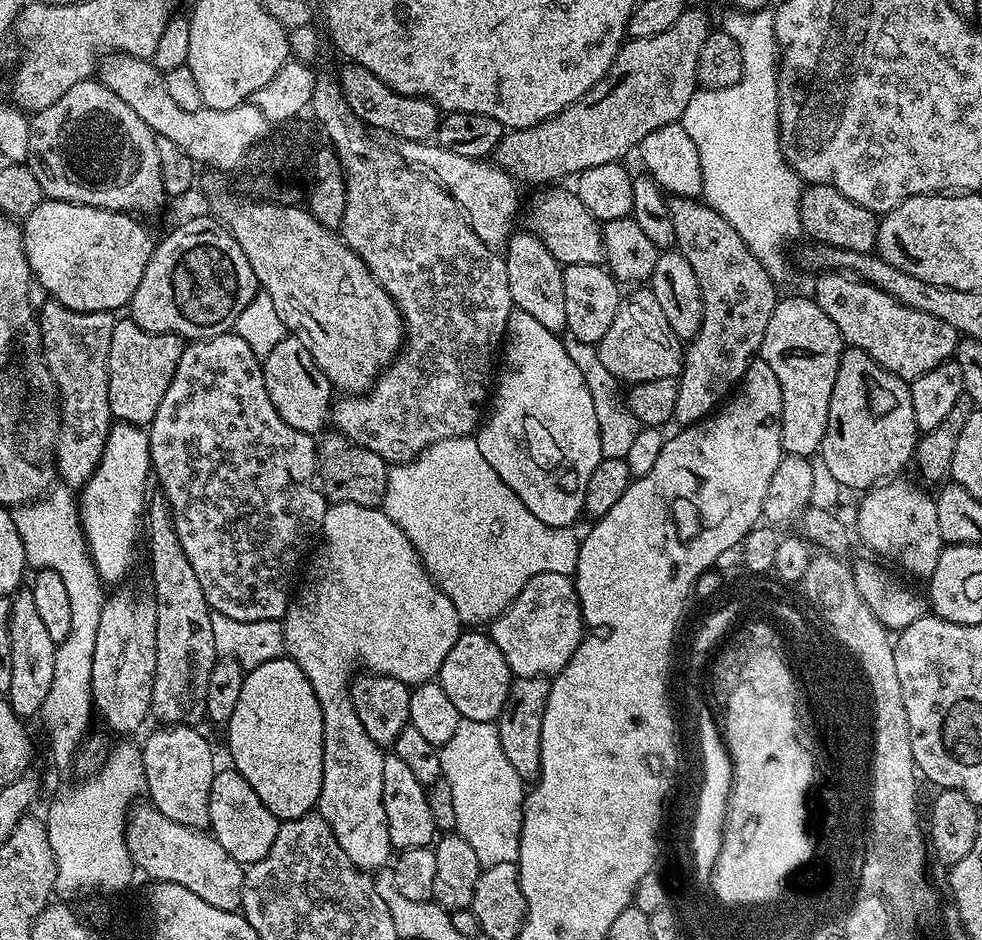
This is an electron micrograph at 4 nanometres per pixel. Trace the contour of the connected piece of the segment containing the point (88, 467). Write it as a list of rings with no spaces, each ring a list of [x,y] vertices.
[[[51,298],[45,301],[38,308],[40,333],[46,366],[55,383],[62,413],[60,436],[56,439],[56,471],[63,483],[83,486],[102,458],[108,429],[114,423],[108,389],[108,355],[117,317],[111,312],[70,310]]]

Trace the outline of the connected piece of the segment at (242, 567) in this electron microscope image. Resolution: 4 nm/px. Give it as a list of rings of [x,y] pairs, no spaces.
[[[223,332],[214,338],[194,340],[184,345],[184,353],[178,362],[178,370],[170,382],[170,390],[162,397],[162,406],[158,406],[158,414],[154,414],[152,423],[147,425],[150,442],[150,458],[154,480],[160,483],[159,491],[167,498],[174,518],[174,526],[178,530],[178,542],[182,542],[182,550],[186,550],[186,558],[190,558],[190,566],[194,566],[194,575],[202,586],[202,594],[206,594],[206,602],[213,612],[221,612],[239,622],[262,622],[263,620],[283,621],[288,605],[294,596],[291,588],[296,571],[305,563],[314,538],[319,537],[320,527],[326,518],[329,501],[318,483],[318,444],[313,433],[294,430],[294,426],[282,422],[282,414],[274,410],[274,402],[270,402],[270,394],[266,394],[264,366],[261,357],[246,346],[246,341],[236,333]]]

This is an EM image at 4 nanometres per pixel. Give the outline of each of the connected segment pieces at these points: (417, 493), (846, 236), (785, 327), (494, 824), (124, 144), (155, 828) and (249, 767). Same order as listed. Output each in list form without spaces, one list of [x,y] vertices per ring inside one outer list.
[[[472,436],[446,438],[442,442],[434,442],[409,464],[391,465],[388,470],[388,485],[386,486],[382,511],[397,524],[402,530],[402,534],[406,534],[406,538],[410,538],[410,542],[416,547],[420,561],[424,563],[424,568],[433,582],[442,589],[446,598],[450,598],[450,602],[454,602],[454,610],[458,614],[461,625],[464,626],[491,625],[493,620],[500,617],[501,612],[505,612],[509,608],[514,602],[514,598],[518,598],[518,594],[524,589],[526,582],[530,582],[530,578],[538,578],[538,574],[572,576],[578,566],[581,537],[575,536],[575,531],[572,528],[555,528],[554,526],[546,526],[546,522],[538,522],[538,518],[534,518],[534,514],[530,514],[530,510],[526,510],[526,506],[518,498],[518,494],[514,494],[514,490],[510,490],[510,486],[506,486],[506,482],[502,482],[502,478],[498,478],[498,474],[494,474],[494,466],[490,466],[490,462],[486,462],[482,450],[478,450],[478,442]]]
[[[808,184],[800,196],[800,231],[817,245],[870,252],[876,247],[879,229],[877,213],[866,210],[866,206],[858,206],[858,202],[850,202],[850,198],[834,190],[834,186]]]
[[[788,296],[777,299],[774,314],[766,322],[759,359],[774,370],[778,386],[782,386],[782,426],[780,446],[789,456],[815,457],[820,451],[822,434],[826,434],[826,418],[830,410],[830,390],[838,374],[838,362],[845,350],[838,326],[826,318],[815,299]]]
[[[461,719],[450,742],[439,750],[440,775],[454,794],[455,831],[470,842],[484,868],[499,866],[501,862],[516,864],[520,859],[526,784],[506,759],[495,723]]]
[[[93,78],[70,86],[54,106],[35,113],[29,119],[30,154],[28,167],[34,170],[38,186],[42,186],[45,197],[50,200],[61,200],[71,204],[89,204],[95,208],[105,208],[111,212],[156,212],[166,203],[162,186],[162,166],[158,166],[158,146],[156,133],[114,94],[99,79]]]
[[[150,802],[143,803],[137,803],[131,809],[128,826],[124,829],[133,865],[139,871],[141,868],[149,876],[149,881],[186,886],[190,894],[198,894],[202,902],[210,902],[210,906],[218,906],[218,910],[237,911],[244,885],[244,868],[240,863],[230,858],[215,836],[207,831],[170,822],[170,818]]]
[[[279,658],[264,662],[245,675],[242,694],[238,694],[238,706],[234,706],[234,714],[227,722],[226,731],[228,731],[228,752],[232,755],[231,767],[240,772],[242,778],[246,778],[246,782],[250,782],[250,786],[254,786],[254,794],[258,794],[258,798],[262,798],[266,810],[270,810],[270,814],[274,814],[277,820],[283,822],[294,818],[302,818],[309,815],[319,805],[320,791],[322,790],[322,758],[324,757],[322,706],[318,706],[318,698],[314,694],[314,686],[310,686],[310,678],[306,678],[306,674],[302,674],[302,670],[294,661]]]

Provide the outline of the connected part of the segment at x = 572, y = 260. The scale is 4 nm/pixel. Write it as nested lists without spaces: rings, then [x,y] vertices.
[[[552,186],[547,189],[549,191],[545,196],[540,196],[532,204],[532,209],[528,212],[527,227],[535,234],[539,240],[546,246],[546,250],[550,250],[550,254],[554,254],[554,258],[561,266],[566,264],[598,264],[603,265],[604,259],[604,233],[602,231],[601,221],[594,218],[594,214],[590,214],[590,210],[586,210],[586,206],[582,206],[582,202],[576,197],[575,191],[568,192],[564,186]]]

